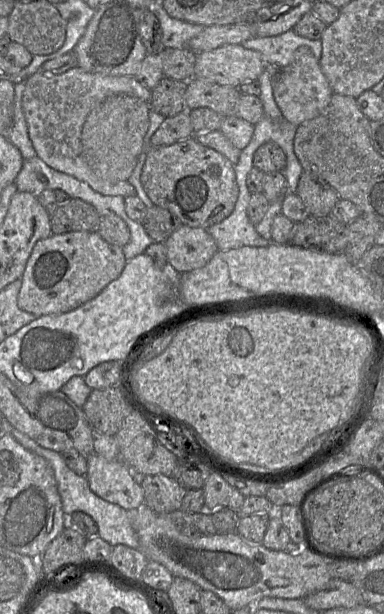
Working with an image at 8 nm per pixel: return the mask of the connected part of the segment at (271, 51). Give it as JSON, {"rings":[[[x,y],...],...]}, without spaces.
{"rings":[[[293,29],[277,36],[252,37],[241,45],[246,49],[258,51],[266,65],[284,68],[289,65],[294,58],[296,49],[300,46],[307,46],[311,49],[317,60],[322,54],[322,41],[311,40],[301,37]]]}

